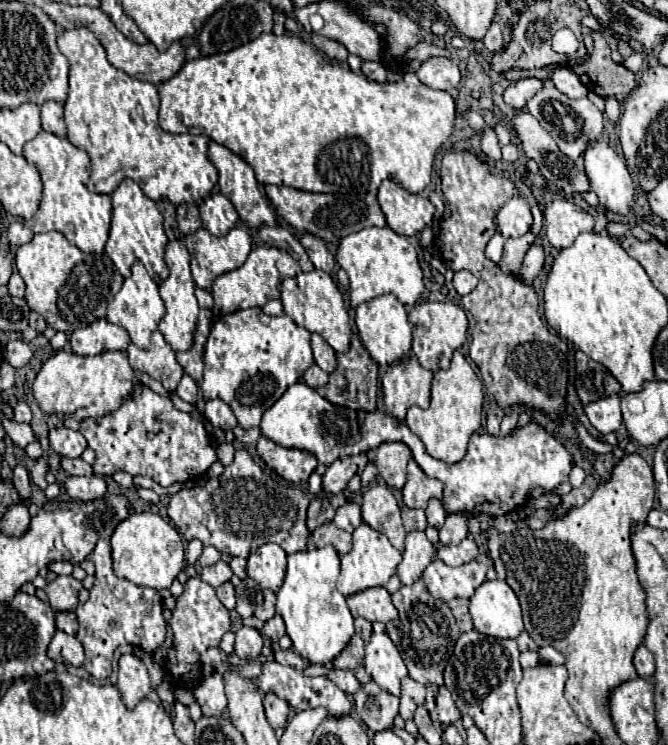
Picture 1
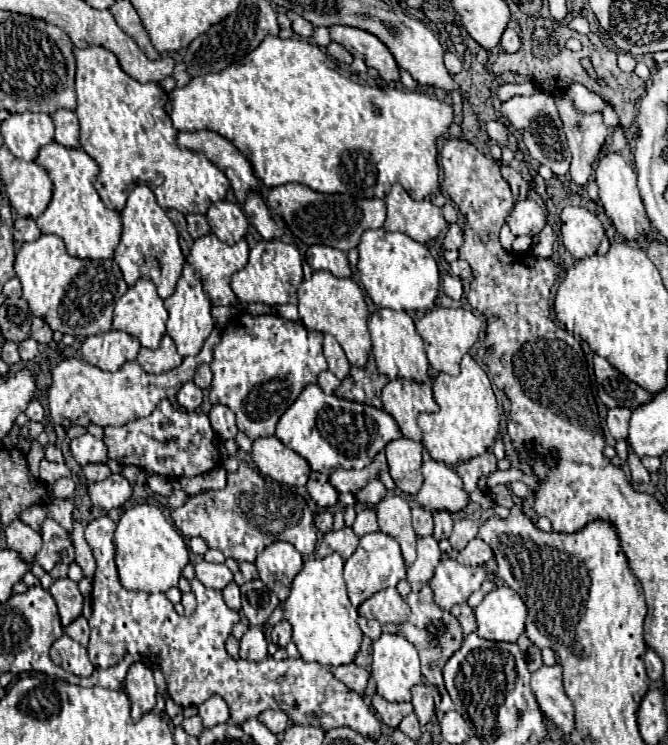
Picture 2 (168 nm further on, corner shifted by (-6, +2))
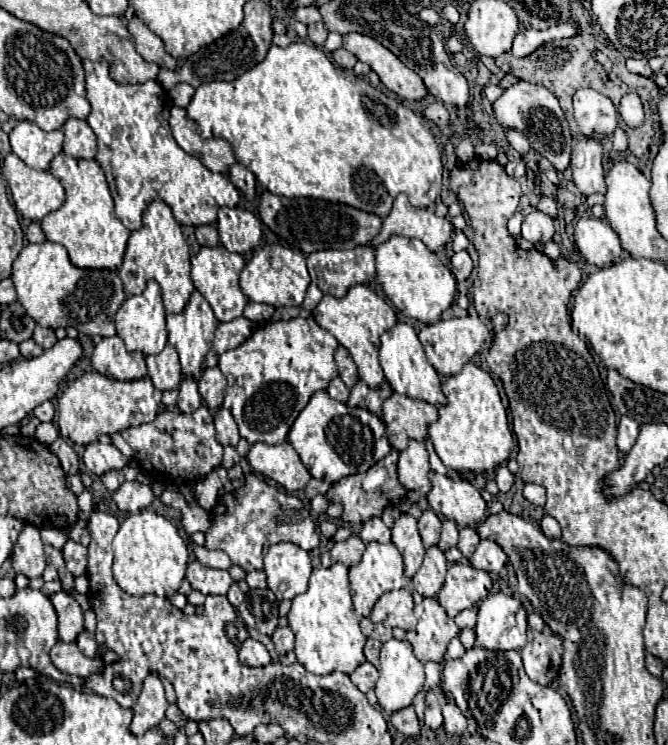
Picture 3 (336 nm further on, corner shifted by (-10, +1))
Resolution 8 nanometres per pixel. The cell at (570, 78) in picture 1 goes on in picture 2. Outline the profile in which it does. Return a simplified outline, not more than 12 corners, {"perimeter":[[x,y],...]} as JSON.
{"perimeter":[[582,84],[568,88],[574,108],[586,114],[602,112],[606,102]]}

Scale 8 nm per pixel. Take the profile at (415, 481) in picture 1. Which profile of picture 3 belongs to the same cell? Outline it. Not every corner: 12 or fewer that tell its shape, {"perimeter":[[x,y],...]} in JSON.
{"perimeter":[[434,471],[428,503],[458,527],[476,527],[486,501],[468,481]]}

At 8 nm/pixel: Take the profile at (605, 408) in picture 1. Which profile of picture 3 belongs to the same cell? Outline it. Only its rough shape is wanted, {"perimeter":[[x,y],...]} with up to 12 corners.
{"perimeter":[[622,417],[616,445],[628,453],[636,443],[640,425]]}

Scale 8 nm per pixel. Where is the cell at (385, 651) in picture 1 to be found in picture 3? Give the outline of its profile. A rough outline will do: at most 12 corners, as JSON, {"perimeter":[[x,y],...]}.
{"perimeter":[[408,641],[380,649],[378,705],[388,715],[412,705],[424,663]]}

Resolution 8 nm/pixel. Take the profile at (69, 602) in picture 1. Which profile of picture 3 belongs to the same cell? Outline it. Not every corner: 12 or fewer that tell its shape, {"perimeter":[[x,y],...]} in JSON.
{"perimeter":[[68,591],[50,599],[58,613],[58,639],[74,643],[84,631],[80,605]]}

